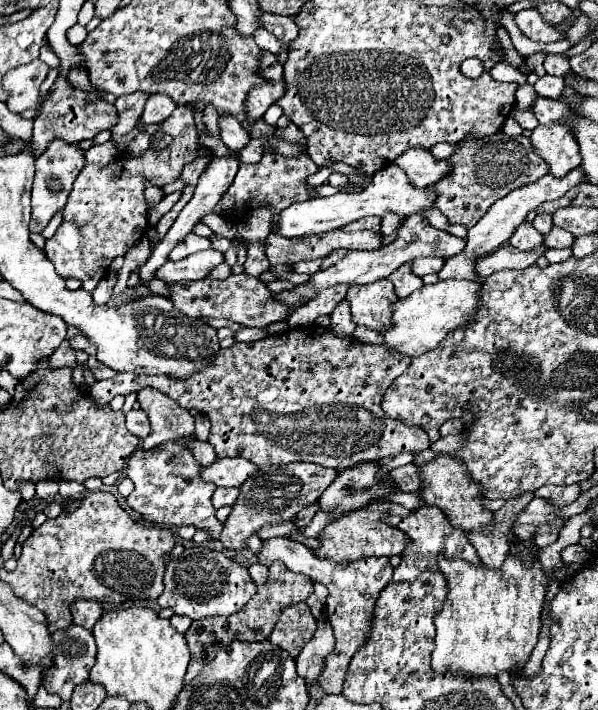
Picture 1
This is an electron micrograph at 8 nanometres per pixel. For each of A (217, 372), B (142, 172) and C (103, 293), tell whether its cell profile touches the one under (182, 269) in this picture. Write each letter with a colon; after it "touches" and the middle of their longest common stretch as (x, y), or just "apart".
A: apart
B: apart
C: apart

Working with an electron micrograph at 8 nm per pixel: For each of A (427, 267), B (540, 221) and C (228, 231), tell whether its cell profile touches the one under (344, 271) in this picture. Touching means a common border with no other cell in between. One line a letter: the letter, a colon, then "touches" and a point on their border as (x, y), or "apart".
A: touches (429, 256)
B: apart
C: apart

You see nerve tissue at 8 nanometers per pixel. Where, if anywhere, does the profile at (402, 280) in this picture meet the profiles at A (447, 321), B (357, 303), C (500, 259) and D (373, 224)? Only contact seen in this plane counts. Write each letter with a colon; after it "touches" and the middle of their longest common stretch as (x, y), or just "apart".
A: touches (412, 293)
B: touches (393, 288)
C: apart
D: apart

